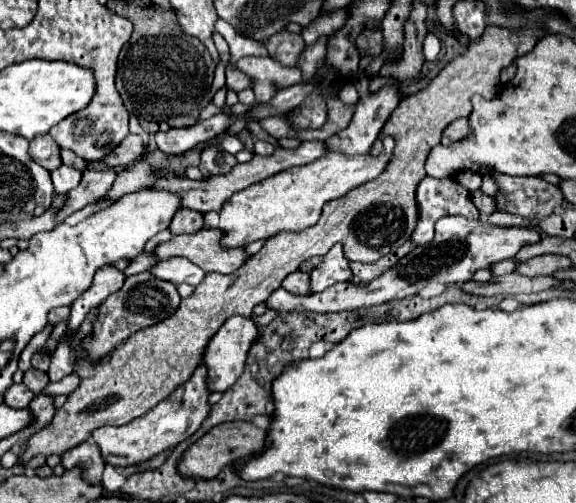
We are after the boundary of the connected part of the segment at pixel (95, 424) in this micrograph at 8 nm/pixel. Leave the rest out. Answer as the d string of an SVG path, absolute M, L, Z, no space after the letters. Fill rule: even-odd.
M540 23L518 31L488 25L484 35L476 43L470 43L462 55L452 59L430 81L428 87L402 99L392 111L386 127L370 149L370 153L376 155L382 151L382 139L386 135L396 139L394 157L378 179L372 179L362 187L352 189L348 195L326 203L316 225L294 233L282 231L272 239L266 239L264 247L232 275L206 275L204 281L194 289L192 297L182 299L172 317L134 333L110 353L108 361L96 363L94 377L82 379L80 387L68 395L64 407L56 411L50 427L42 427L28 439L28 449L18 463L24 463L38 453L62 455L74 445L84 443L94 429L104 425L126 425L144 415L150 407L156 407L176 387L188 381L194 369L202 363L208 341L212 335L216 335L226 319L234 315L252 315L252 309L266 301L282 285L282 279L292 271L298 271L300 263L306 259L326 255L332 245L342 243L344 255L350 261L374 263L406 243L418 223L418 207L414 197L418 183L426 177L424 163L430 149L440 143L442 131L448 127L448 123L472 113L472 95L494 99L500 89L502 69L512 65L522 53L532 51L536 41L544 35L546 29L540 27Z

